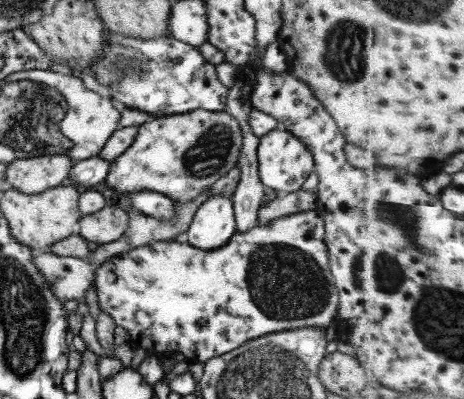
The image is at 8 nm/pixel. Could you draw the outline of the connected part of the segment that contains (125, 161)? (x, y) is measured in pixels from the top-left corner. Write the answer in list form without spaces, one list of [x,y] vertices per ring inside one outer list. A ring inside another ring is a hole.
[[[193,110],[153,117],[138,127],[131,145],[109,164],[102,184],[107,191],[156,192],[185,204],[209,192],[219,177],[237,165],[241,130],[227,112]]]

